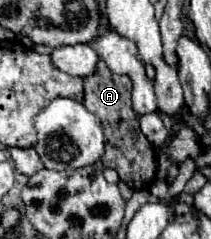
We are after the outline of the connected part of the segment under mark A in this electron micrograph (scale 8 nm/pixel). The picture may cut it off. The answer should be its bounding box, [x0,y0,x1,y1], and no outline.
[84,60,156,190]

